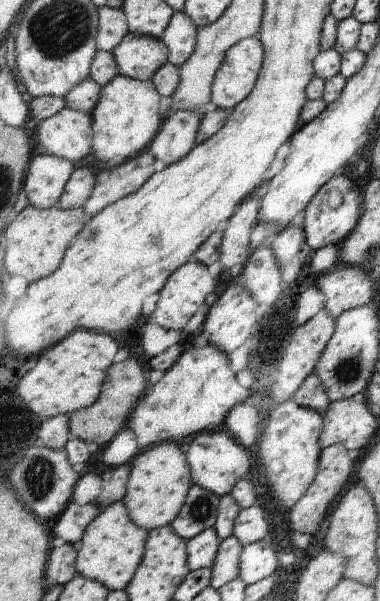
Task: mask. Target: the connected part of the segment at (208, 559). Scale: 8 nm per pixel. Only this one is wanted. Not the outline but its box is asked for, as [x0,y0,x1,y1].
[187,528,221,571]

